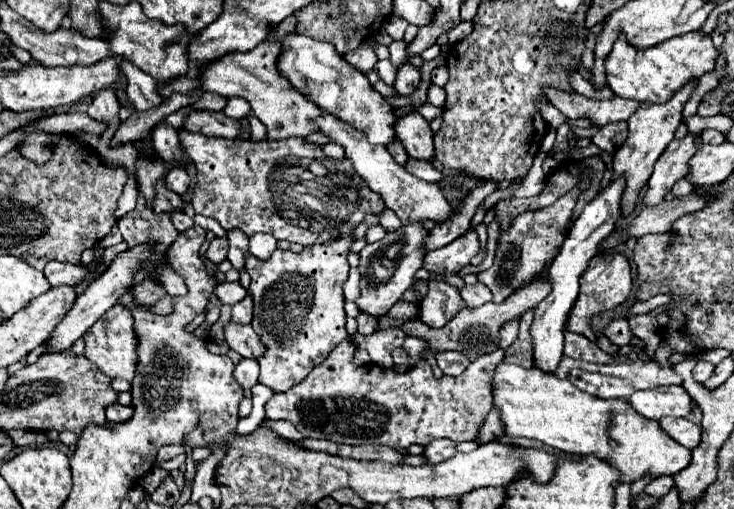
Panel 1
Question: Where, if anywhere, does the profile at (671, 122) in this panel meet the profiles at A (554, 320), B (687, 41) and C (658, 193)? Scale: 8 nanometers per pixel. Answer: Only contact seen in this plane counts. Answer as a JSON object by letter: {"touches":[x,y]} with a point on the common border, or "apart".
{"A":{"touches":[622,194]},"B":{"touches":[671,95]},"C":{"touches":[656,160]}}

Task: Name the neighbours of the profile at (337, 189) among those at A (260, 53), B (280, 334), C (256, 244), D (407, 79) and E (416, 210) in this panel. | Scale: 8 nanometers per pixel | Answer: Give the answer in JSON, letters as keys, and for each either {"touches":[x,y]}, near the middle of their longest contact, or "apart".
{"A":{"touches":[286,138]},"B":{"touches":[327,242]},"C":{"touches":[266,233]},"D":"apart","E":{"touches":[365,181]}}

